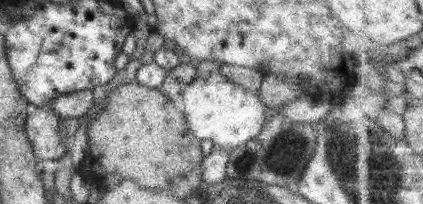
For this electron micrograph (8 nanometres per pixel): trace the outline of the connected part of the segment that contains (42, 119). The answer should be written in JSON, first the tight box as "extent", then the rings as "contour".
{"extent":[24,103,66,159],"contour":[[[52,103],[40,108],[28,104],[26,107],[26,121],[24,134],[30,142],[33,157],[41,159],[60,159],[66,153],[66,144],[58,136],[58,127],[62,123],[52,110]]]}

